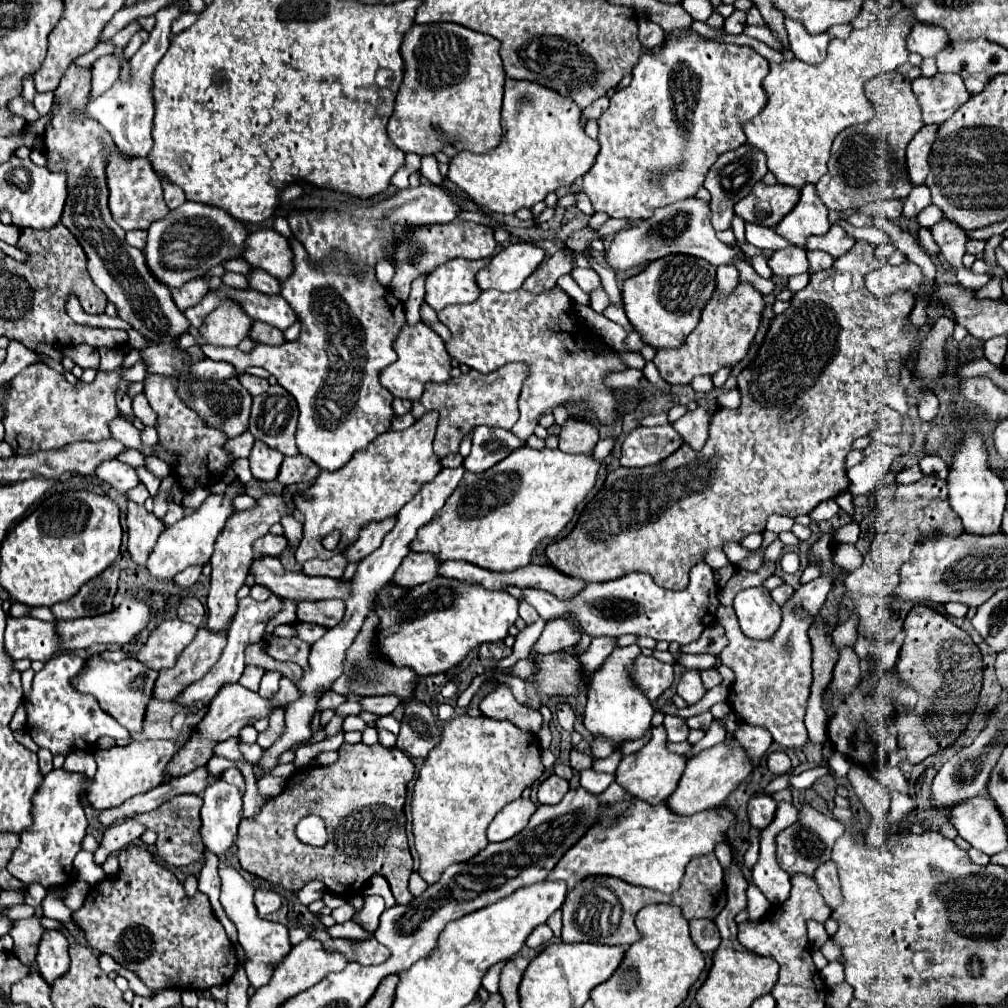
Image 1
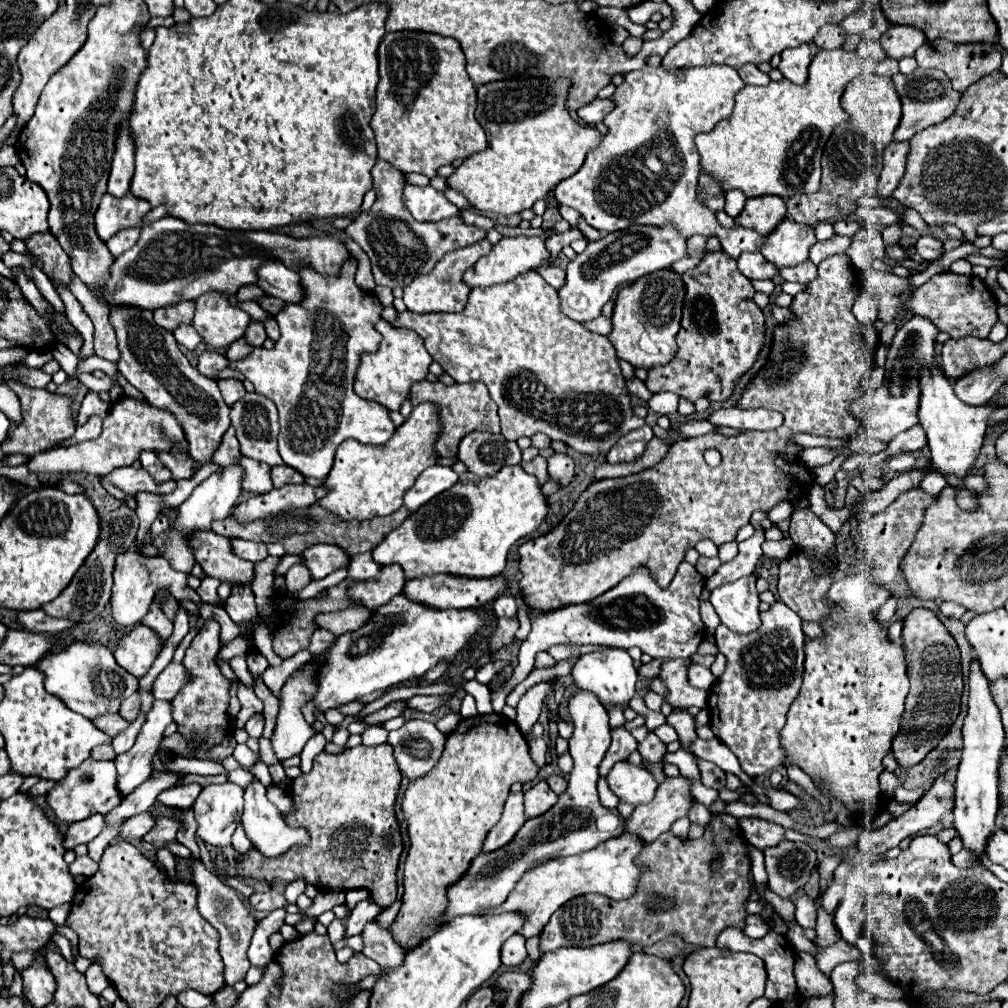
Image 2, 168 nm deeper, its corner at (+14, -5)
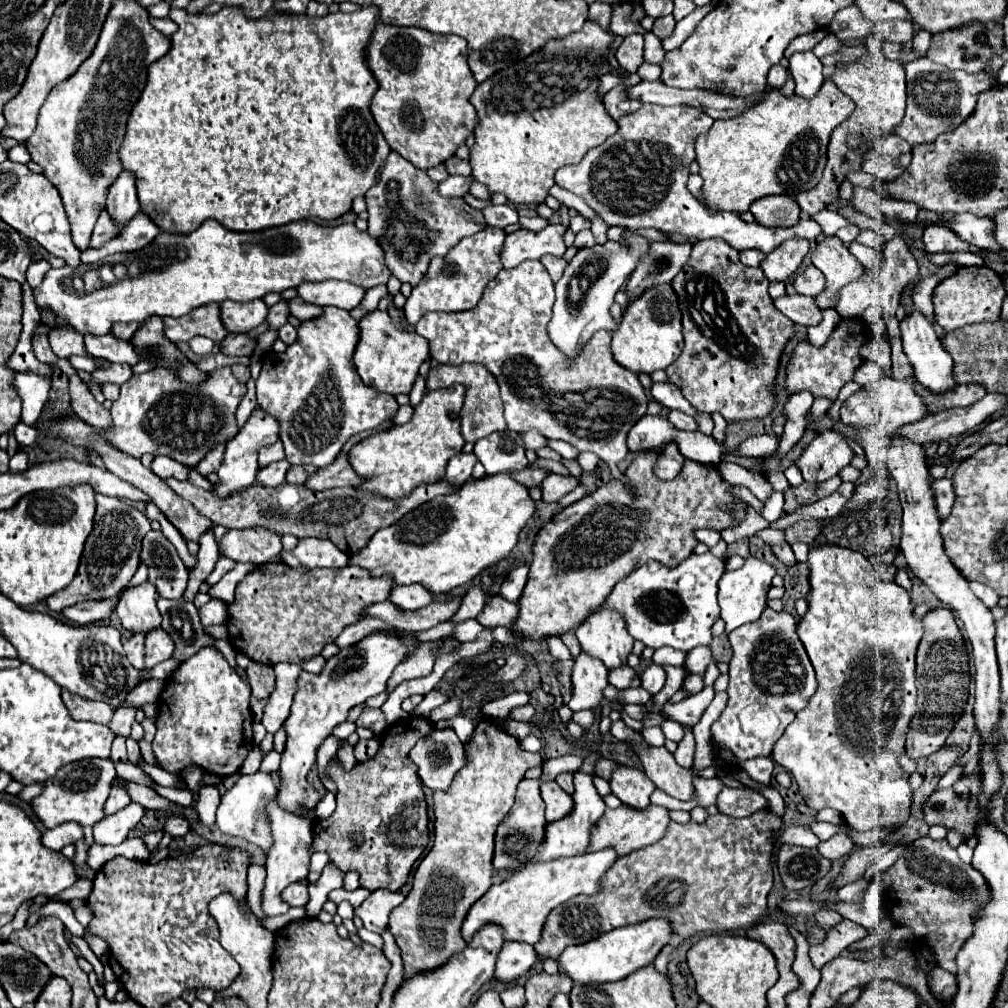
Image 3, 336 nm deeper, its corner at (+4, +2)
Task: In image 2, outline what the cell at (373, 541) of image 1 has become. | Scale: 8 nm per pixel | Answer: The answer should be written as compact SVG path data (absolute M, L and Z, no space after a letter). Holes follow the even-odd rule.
M318 544L314 548L308 548L302 556L306 558L304 564L310 568L314 580L326 578L328 574L350 564L350 554L336 544Z

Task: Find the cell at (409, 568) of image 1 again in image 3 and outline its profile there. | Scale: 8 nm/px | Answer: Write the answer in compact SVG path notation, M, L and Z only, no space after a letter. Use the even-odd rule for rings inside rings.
M270 561L266 565L254 567L234 591L234 601L228 603L228 641L230 645L250 657L256 663L264 665L278 665L278 663L296 663L302 665L304 661L320 655L324 645L334 643L338 633L344 627L354 625L364 611L380 601L386 601L392 589L392 581L388 577L370 577L366 569L356 569L352 565L342 569L294 569L282 561Z

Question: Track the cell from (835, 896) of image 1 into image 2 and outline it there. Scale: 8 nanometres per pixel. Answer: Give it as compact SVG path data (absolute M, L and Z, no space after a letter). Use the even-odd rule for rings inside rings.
M802 894L800 898L796 898L794 906L796 906L796 912L794 912L796 922L802 928L814 928L816 926L816 918L818 918L816 898L814 896L808 896L808 894Z

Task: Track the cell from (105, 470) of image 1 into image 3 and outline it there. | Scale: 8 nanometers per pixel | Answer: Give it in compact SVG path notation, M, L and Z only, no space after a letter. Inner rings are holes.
M154 457L152 471L162 479L164 477L174 477L174 479L180 479L180 481L186 481L188 475L190 475L190 467L180 465L178 461L172 461L170 457Z

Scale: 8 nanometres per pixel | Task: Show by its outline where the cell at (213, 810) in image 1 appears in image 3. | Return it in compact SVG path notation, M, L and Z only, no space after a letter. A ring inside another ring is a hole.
M256 771L252 775L242 775L236 781L236 785L232 789L228 789L228 793L222 797L218 815L216 815L216 825L220 827L220 831L224 831L228 835L238 835L250 843L256 843L268 855L268 851L272 847L272 833L270 833L270 825L268 825L266 805L276 795L278 795L278 787L272 779L272 773Z

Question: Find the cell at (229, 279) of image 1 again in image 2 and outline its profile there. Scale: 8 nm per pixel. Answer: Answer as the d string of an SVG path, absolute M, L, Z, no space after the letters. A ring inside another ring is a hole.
M256 301L239 302L237 306L247 312L253 320L262 322L262 320L265 320L266 318L272 316L271 314L263 310Z

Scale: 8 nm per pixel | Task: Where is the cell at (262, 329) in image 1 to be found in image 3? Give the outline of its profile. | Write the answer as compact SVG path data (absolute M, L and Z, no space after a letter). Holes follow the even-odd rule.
M278 301L274 307L270 307L266 321L272 329L280 329L284 323L288 323L288 315L288 301Z

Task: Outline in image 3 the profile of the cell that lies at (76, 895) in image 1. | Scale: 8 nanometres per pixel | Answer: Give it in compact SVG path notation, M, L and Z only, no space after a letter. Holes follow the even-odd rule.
M84 759L68 763L56 771L56 777L44 781L42 793L32 799L32 809L46 829L54 829L62 823L76 821L84 829L84 839L90 847L94 843L92 827L104 817L102 807L110 793L110 783L114 777L116 769L110 759Z

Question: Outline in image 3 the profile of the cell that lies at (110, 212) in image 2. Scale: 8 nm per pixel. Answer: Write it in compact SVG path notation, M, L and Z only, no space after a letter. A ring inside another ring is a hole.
M104 211L98 221L96 221L96 227L92 231L92 237L90 237L90 245L96 249L96 247L102 247L106 241L110 241L112 237L116 235L116 225L112 225L112 219L108 217L108 213Z

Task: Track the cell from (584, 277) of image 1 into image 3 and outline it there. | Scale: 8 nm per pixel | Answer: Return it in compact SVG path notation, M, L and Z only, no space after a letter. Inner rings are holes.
M544 255L544 257L542 257L542 265L548 269L548 273L550 273L552 281L556 283L556 281L562 277L562 273L564 273L564 269L566 269L566 265L568 265L568 263L566 263L562 257Z

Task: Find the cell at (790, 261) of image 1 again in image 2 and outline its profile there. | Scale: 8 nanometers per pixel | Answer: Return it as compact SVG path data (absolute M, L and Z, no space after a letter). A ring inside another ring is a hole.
M744 252L740 258L738 258L738 270L754 280L766 280L766 278L774 278L778 274L778 268L774 264L770 264L760 252Z

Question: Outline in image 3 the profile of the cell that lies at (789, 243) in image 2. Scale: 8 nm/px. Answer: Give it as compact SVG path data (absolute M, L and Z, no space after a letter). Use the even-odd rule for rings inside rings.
M796 237L792 241L786 241L780 249L774 249L770 255L766 255L766 259L760 263L760 269L764 271L770 283L776 281L784 283L796 273L808 251L810 251L810 241Z

